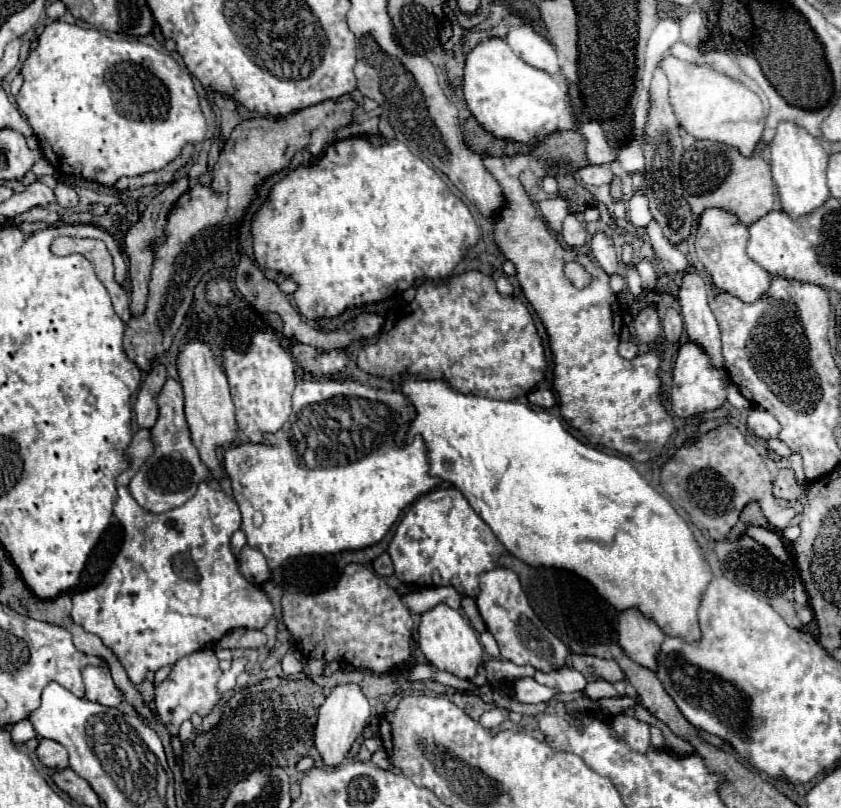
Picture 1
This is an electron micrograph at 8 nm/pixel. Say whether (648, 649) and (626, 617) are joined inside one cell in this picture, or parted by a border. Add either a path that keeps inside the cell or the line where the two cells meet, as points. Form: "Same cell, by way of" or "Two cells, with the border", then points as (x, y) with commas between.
Same cell, by way of (635, 634)

